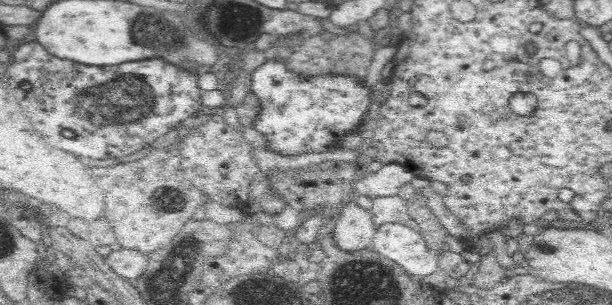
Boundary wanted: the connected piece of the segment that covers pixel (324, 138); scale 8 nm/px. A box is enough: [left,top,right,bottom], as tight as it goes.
[251,59,379,154]

